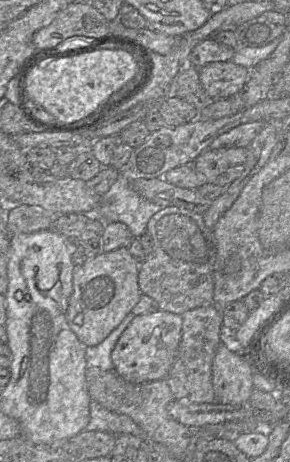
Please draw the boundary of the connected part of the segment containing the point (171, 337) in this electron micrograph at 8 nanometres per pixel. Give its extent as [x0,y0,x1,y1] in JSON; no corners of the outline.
[112,310,182,384]

